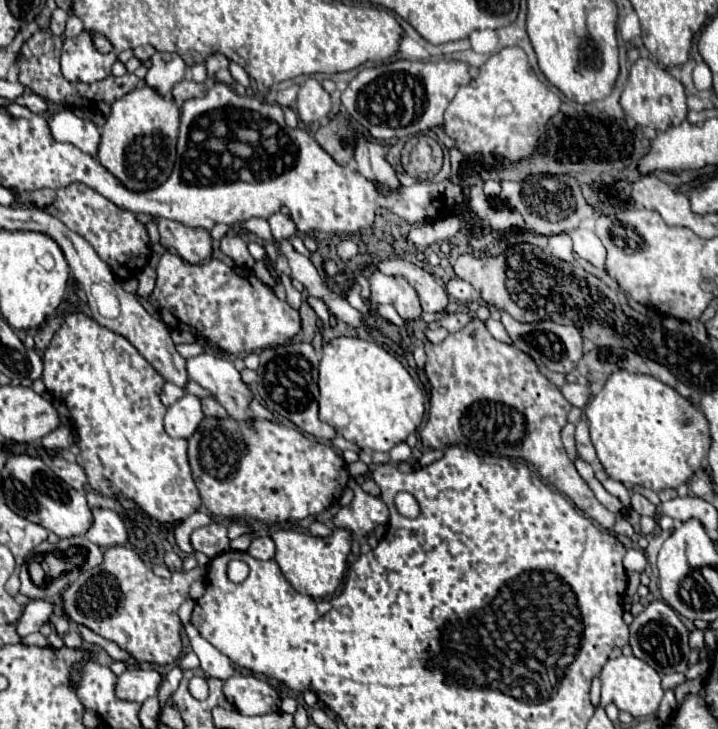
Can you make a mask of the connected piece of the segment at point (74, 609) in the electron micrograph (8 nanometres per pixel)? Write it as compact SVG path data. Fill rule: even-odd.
M112 546L104 550L102 564L80 572L60 598L64 614L72 622L90 628L104 640L116 642L140 664L168 666L182 652L182 622L178 618L178 608L188 598L190 584L190 572L172 572L172 576L164 580L154 576L132 548Z

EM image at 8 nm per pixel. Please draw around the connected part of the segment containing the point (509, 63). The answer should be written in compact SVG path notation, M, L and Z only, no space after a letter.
M518 46L502 48L500 52L492 54L486 64L480 68L480 76L468 82L466 86L460 86L456 96L452 98L450 106L444 114L444 130L446 134L456 142L456 146L464 154L484 154L484 152L496 152L504 158L516 162L526 156L530 156L538 148L538 140L544 132L544 124L550 116L554 116L560 108L560 98L538 80L538 76L532 72L526 52Z

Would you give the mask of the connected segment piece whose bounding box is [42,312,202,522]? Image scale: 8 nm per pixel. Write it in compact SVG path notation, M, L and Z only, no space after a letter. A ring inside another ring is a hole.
M74 312L70 316L64 318L60 330L54 334L50 346L44 350L42 354L42 362L44 362L44 372L42 372L42 380L46 384L46 388L54 394L54 396L62 396L64 404L68 406L70 410L70 416L72 416L72 424L74 424L74 430L76 430L76 436L78 436L78 446L80 446L80 454L78 454L78 464L82 466L82 470L86 472L88 476L88 484L92 486L94 492L102 494L102 496L116 496L116 494L124 494L126 498L134 500L140 508L144 508L150 516L162 520L162 522L180 522L184 518L188 518L190 514L194 514L196 510L200 510L202 506L202 498L200 498L200 492L198 488L194 486L194 480L192 480L192 472L190 472L190 464L186 460L186 440L182 438L170 438L166 432L164 432L164 414L166 414L166 406L160 402L160 390L164 386L164 378L144 360L144 356L140 356L140 352L136 352L136 348L120 334L100 326L94 318L86 316L84 312Z

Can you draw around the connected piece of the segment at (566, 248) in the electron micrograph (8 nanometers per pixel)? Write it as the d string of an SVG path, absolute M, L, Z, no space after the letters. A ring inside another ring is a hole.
M554 234L548 238L550 240L550 250L556 258L562 258L566 262L574 262L572 254L572 240L568 234Z

